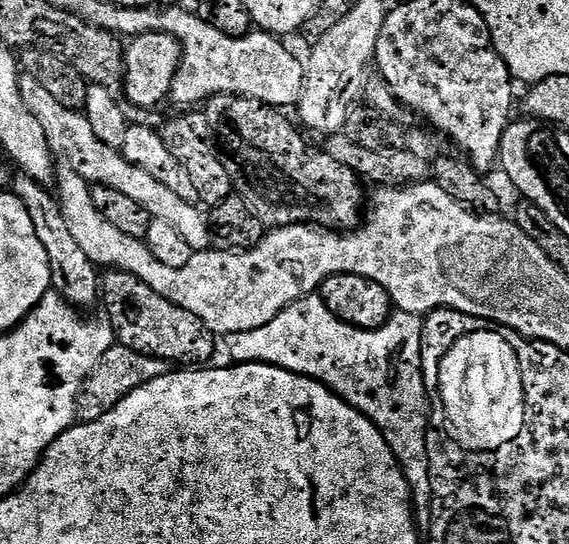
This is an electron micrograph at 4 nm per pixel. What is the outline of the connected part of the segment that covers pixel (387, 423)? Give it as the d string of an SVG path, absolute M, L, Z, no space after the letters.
M311 294L295 304L290 304L268 326L248 330L240 334L229 332L224 338L226 352L234 364L271 364L294 372L298 376L310 376L326 385L353 408L360 409L382 432L382 437L394 451L394 456L406 473L410 483L412 504L417 509L419 521L431 519L431 486L426 462L425 432L428 419L428 393L421 368L421 330L423 317L412 312L395 311L380 328L357 328L345 324L323 302L321 295Z

